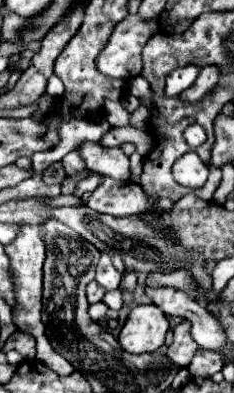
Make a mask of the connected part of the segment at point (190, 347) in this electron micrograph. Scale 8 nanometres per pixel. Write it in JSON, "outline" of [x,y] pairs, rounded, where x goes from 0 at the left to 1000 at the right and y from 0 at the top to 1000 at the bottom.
{"outline":[[[791,812],[774,827],[756,827],[748,837],[739,837],[739,847],[748,847],[748,863],[739,863],[739,873],[714,883],[714,908],[739,919],[739,924],[756,924],[756,929],[782,929],[782,934],[799,934],[808,924],[816,924],[816,913],[833,908],[833,898],[842,898],[842,873],[825,868],[825,858],[808,852],[808,842],[816,842],[816,822]]]}

